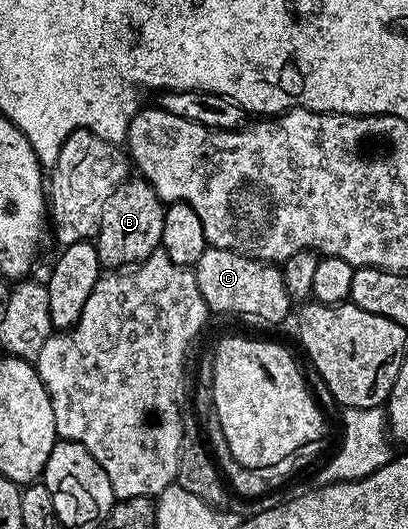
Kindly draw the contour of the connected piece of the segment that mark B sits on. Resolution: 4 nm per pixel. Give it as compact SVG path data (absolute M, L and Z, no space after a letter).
M133 176L107 197L101 212L101 227L95 239L97 255L105 268L132 268L158 249L163 236L166 203L140 176Z

